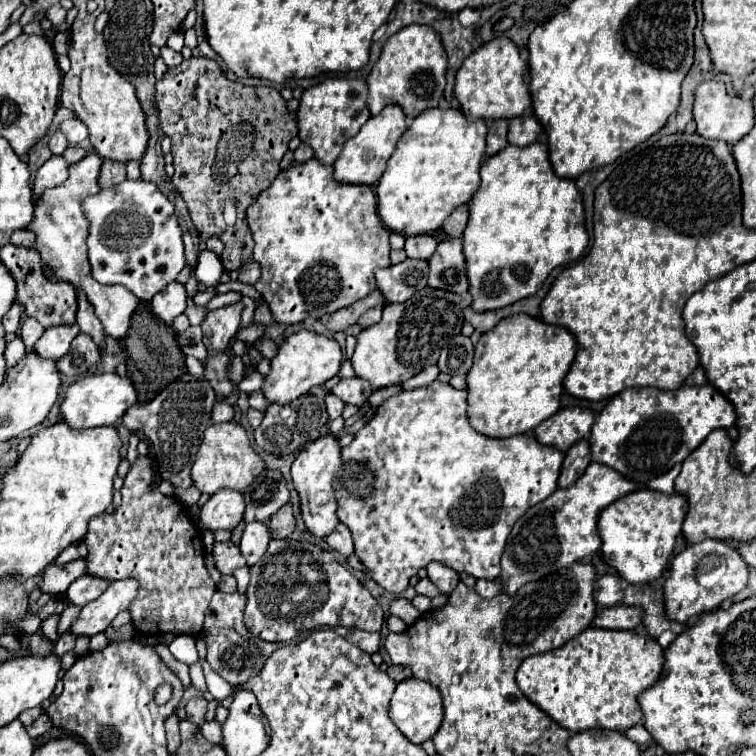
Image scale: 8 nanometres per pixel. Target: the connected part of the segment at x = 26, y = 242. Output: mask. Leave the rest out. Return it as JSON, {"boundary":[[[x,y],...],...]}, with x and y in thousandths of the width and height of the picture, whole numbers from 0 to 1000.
{"boundary":[[[25,304],[15,310],[15,323],[20,325],[41,325],[41,320],[44,320],[44,310],[38,304]]]}

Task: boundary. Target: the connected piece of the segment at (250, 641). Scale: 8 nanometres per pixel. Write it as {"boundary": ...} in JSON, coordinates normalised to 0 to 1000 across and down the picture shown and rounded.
{"boundary":[[[284,783],[274,810],[271,810],[271,836],[274,836],[274,876],[282,881],[292,897],[298,897],[311,913],[319,910],[345,881],[353,876],[356,865],[366,857],[361,849],[351,849],[345,844],[335,844],[329,839],[329,831],[321,823],[321,810],[324,810],[324,796],[327,786],[311,783],[311,786],[298,786],[298,783]]]}

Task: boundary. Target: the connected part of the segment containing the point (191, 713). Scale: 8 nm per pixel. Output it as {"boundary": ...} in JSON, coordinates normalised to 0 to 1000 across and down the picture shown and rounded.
{"boundary":[[[253,923],[250,931],[245,934],[247,939],[247,952],[258,955],[261,960],[271,958],[271,942],[274,942],[274,926],[271,923]]]}

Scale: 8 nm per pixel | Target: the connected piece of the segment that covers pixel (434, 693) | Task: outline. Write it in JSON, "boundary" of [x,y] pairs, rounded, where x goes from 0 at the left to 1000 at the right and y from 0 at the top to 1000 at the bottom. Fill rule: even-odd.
{"boundary":[[[538,897],[533,902],[525,905],[522,918],[517,923],[517,937],[515,937],[515,947],[520,952],[520,958],[546,981],[546,984],[560,984],[562,979],[573,976],[573,971],[581,966],[583,952],[586,952],[586,929],[583,929],[583,915],[562,902],[562,899],[552,899],[552,897]]]}

